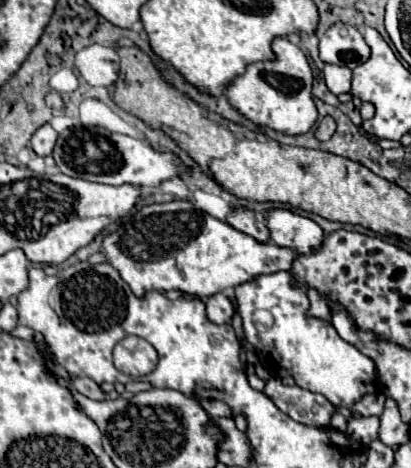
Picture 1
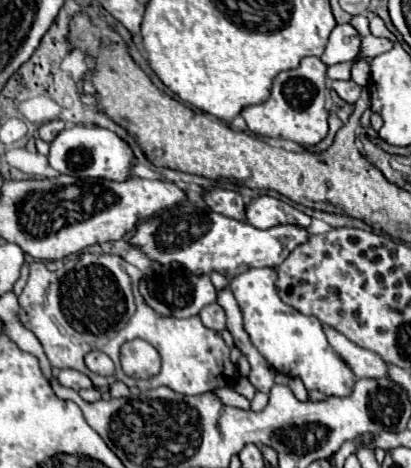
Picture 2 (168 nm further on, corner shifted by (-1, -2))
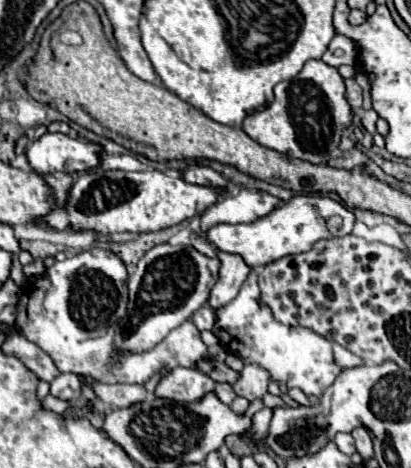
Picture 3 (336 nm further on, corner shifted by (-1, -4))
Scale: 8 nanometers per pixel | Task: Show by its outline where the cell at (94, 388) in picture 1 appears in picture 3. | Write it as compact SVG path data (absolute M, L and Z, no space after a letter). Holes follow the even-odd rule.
M60 374L50 384L50 394L62 400L76 401L81 393L82 382L76 374Z

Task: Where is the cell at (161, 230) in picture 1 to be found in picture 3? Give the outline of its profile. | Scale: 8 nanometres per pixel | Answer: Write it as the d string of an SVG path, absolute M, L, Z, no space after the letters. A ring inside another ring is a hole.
M296 196L288 200L286 204L280 204L274 212L270 212L264 218L258 218L250 224L216 224L206 230L204 240L226 254L238 254L246 264L252 268L262 268L274 260L280 260L288 254L300 254L308 252L314 242L322 238L334 238L334 236L346 236L352 232L354 226L354 214L346 210L340 202L320 196ZM340 216L342 224L336 232L330 232L328 218Z

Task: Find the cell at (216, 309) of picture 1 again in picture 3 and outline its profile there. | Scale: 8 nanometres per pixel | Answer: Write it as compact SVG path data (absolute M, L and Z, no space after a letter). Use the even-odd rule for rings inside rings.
M204 304L200 310L192 314L192 320L198 326L198 330L212 330L216 316L214 316L214 310L208 304Z

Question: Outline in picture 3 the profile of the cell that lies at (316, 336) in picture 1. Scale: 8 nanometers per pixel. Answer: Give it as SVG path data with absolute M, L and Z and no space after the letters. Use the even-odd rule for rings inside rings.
M256 270L250 272L238 296L230 304L216 310L216 316L218 322L214 326L214 334L220 338L220 344L232 354L238 354L246 364L256 362L266 368L274 382L286 382L288 386L304 390L304 394L322 396L322 392L338 378L338 372L342 372L332 356L330 340L310 332L310 328L284 326L282 322L274 320L270 308L266 308L264 300L260 298Z

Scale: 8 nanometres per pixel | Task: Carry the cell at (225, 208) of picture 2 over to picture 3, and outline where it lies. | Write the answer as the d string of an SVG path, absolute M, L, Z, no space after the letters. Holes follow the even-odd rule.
M188 166L182 176L190 184L202 184L206 188L228 188L228 180L208 166Z

